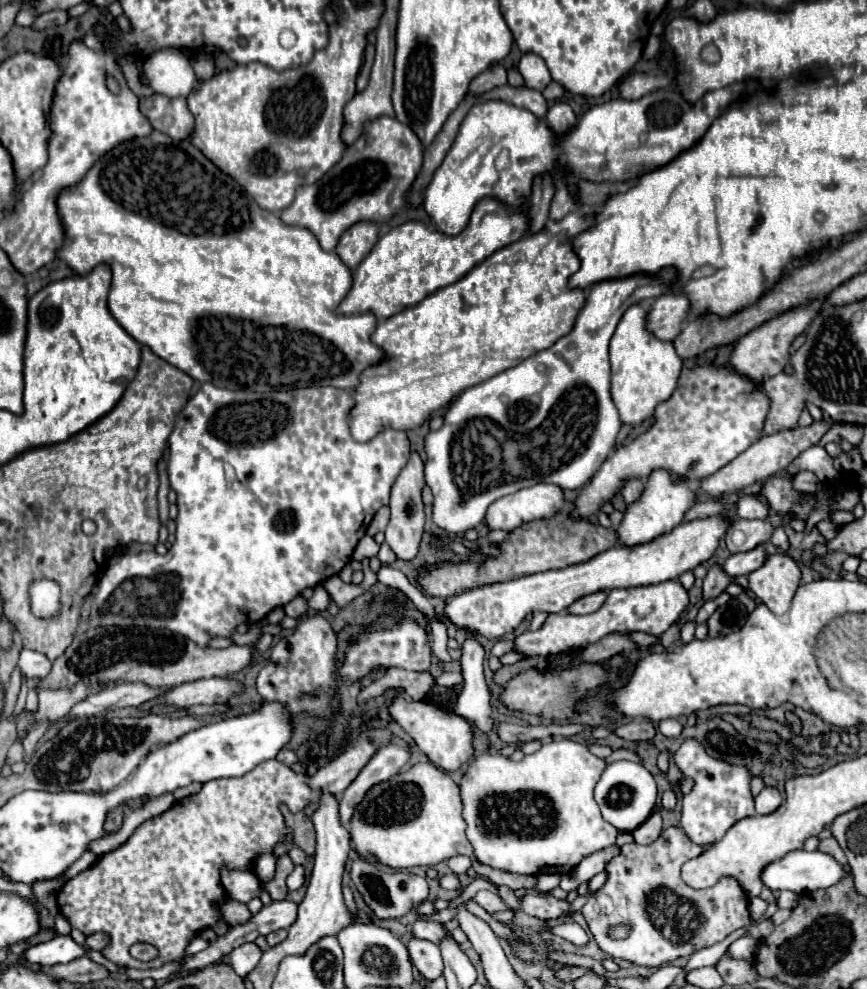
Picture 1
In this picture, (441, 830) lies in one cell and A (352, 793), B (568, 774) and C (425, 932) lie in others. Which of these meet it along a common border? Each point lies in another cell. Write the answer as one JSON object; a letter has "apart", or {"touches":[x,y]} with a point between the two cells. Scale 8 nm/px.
{"A":{"touches":[365,794]},"B":{"touches":[465,820]},"C":"apart"}

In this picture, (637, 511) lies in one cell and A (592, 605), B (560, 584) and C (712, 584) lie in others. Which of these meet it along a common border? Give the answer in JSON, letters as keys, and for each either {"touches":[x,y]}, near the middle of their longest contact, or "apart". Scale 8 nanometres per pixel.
{"A":"apart","B":{"touches":[650,539]},"C":"apart"}

